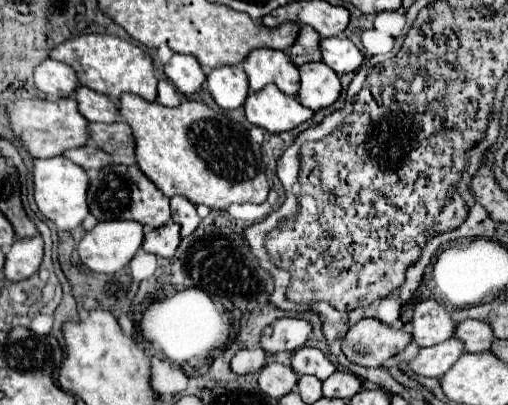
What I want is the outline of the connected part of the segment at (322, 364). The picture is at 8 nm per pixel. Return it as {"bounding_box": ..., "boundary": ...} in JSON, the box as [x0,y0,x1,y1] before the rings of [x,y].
{"bounding_box":[291,346,337,380],"boundary":[[[303,346],[295,352],[293,360],[291,360],[291,366],[295,368],[297,374],[313,374],[321,380],[329,378],[337,368],[335,364],[319,350],[319,348],[313,348],[313,346]]]}

